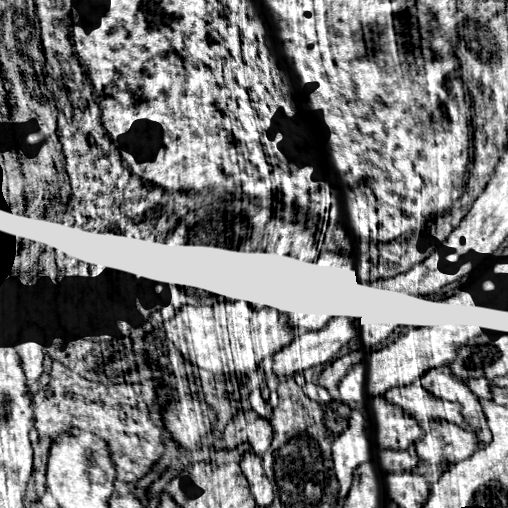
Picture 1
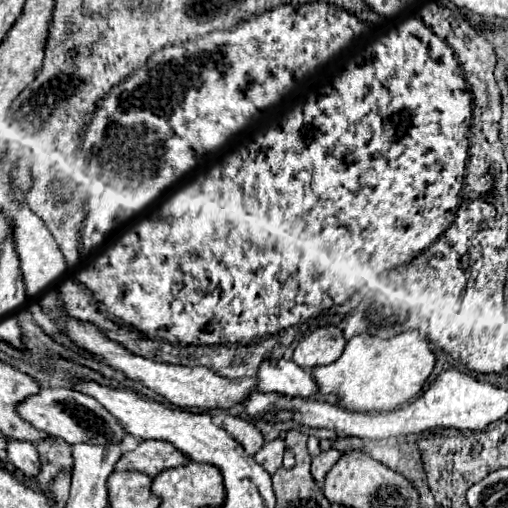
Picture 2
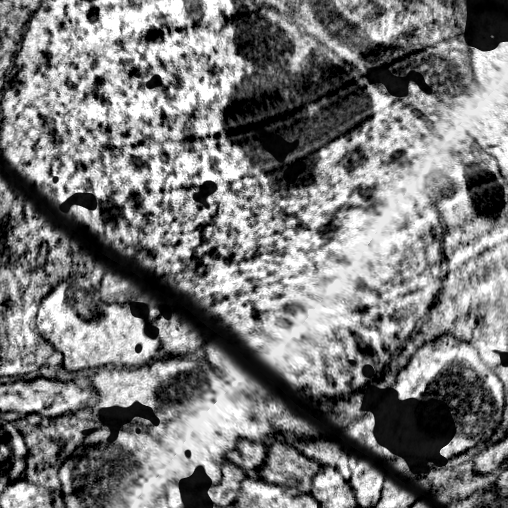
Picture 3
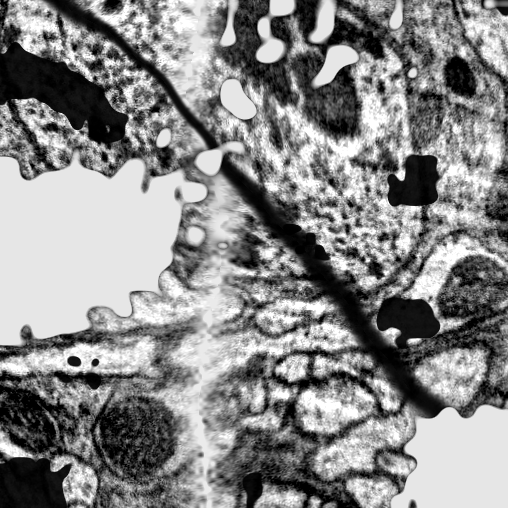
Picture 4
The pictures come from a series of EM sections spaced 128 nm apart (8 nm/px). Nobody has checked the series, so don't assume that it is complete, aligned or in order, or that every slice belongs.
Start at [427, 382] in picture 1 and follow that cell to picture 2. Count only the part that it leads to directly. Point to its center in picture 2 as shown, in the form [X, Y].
[93, 463]

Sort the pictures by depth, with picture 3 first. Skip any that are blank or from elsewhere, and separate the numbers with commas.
3, 4, 2, 1

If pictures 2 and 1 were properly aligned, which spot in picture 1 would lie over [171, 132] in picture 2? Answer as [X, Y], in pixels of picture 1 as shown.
[339, 24]

